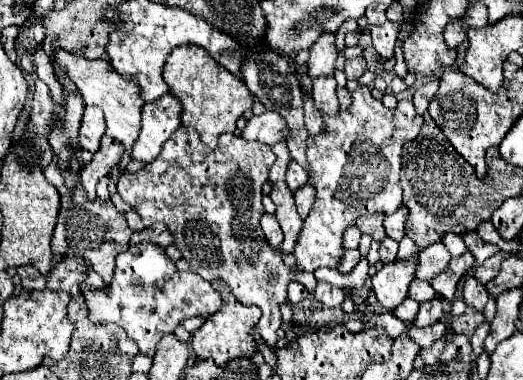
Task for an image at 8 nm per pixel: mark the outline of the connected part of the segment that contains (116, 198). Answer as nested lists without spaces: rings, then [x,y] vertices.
[[[110,180],[108,190],[110,190],[110,200],[112,200],[112,204],[116,206],[116,210],[120,210],[122,214],[128,214],[128,212],[130,212],[130,206],[120,198],[120,194],[118,194],[118,190],[116,190],[116,182],[114,182],[114,180]]]

